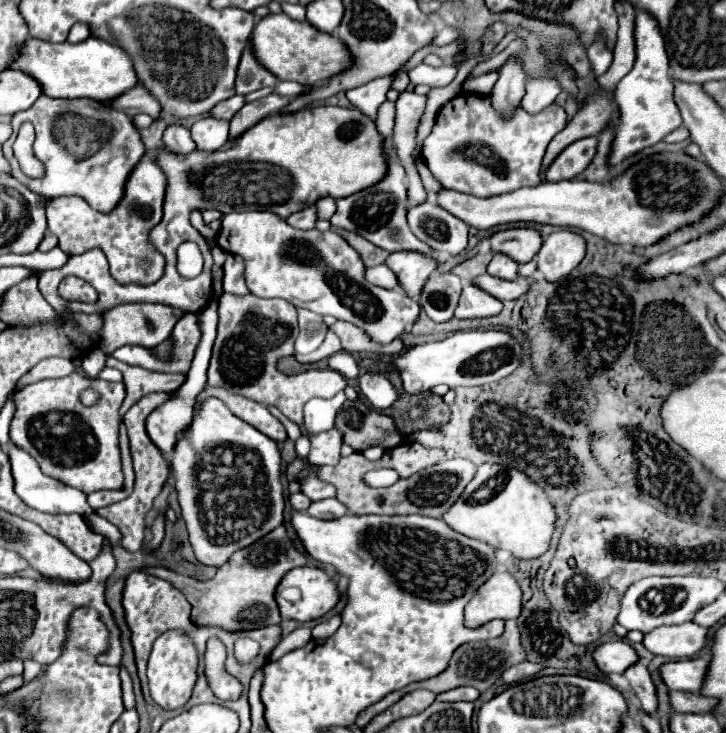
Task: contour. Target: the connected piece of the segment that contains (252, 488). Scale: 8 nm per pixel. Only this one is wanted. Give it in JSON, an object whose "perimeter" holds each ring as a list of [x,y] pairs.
{"perimeter":[[[208,398],[202,404],[200,412],[194,416],[192,426],[184,432],[182,440],[178,440],[170,470],[176,478],[178,500],[182,508],[182,518],[188,526],[190,544],[194,548],[196,560],[200,560],[200,564],[204,566],[224,566],[236,550],[254,544],[284,520],[286,496],[280,480],[282,456],[276,442],[246,424],[244,420],[236,418],[222,400]]]}

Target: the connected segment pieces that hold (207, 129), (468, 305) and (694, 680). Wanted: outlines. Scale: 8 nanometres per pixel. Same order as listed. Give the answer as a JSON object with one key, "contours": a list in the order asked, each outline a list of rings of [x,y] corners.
{"contours":[[[[206,116],[206,118],[200,118],[198,122],[194,122],[190,130],[192,130],[192,140],[196,142],[196,148],[214,152],[226,144],[228,128],[230,128],[230,122]]],[[[469,283],[463,287],[456,308],[456,318],[486,318],[500,314],[500,310],[502,302],[498,298]]],[[[696,656],[688,660],[676,660],[668,662],[660,668],[662,680],[670,690],[684,690],[684,692],[700,692],[706,672],[708,672],[710,658],[706,656]]]]}

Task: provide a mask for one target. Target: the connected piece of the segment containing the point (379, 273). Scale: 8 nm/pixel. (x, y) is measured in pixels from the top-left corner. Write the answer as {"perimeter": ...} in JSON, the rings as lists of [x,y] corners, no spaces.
{"perimeter":[[[386,264],[368,268],[366,270],[366,280],[370,280],[376,286],[382,286],[382,288],[398,288],[398,278],[394,276],[394,272]]]}

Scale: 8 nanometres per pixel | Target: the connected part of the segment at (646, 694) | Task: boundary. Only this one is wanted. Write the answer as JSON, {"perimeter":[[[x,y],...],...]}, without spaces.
{"perimeter":[[[640,662],[640,664],[634,664],[634,668],[626,670],[624,676],[628,678],[630,686],[634,688],[636,696],[640,698],[640,704],[642,704],[642,710],[650,716],[656,714],[658,710],[658,696],[656,696],[656,686],[650,678],[650,672],[648,668]]]}

